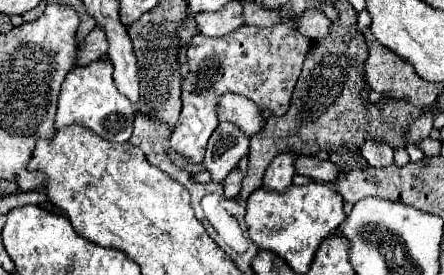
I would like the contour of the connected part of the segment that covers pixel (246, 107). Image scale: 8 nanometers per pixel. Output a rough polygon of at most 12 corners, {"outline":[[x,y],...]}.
{"outline":[[222,94],[218,120],[232,120],[246,136],[262,128],[258,106],[240,94]]}

